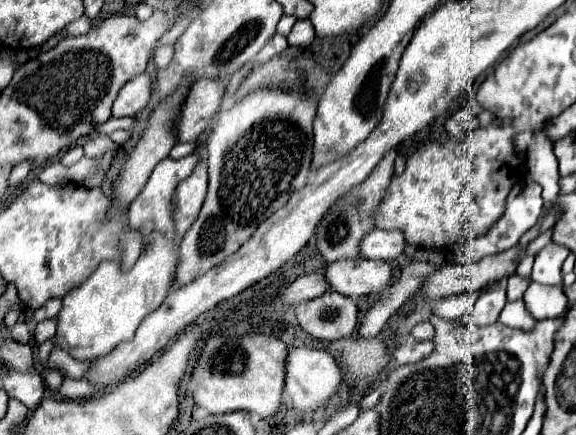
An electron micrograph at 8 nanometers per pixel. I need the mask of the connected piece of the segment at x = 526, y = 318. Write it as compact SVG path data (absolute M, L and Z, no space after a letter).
M516 300L510 306L510 312L502 312L498 322L502 322L504 326L510 326L510 328L518 328L518 330L526 330L526 332L532 332L534 326L536 326L536 318L528 312L524 300Z

